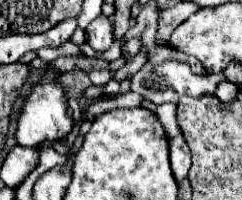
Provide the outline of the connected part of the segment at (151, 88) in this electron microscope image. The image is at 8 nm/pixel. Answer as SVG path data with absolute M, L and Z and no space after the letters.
M165 60L165 62L159 62L159 64L147 62L137 74L131 76L131 90L141 94L149 102L155 102L155 104L165 104L165 102L177 104L177 100L181 96L201 96L205 92L213 94L221 78L223 78L223 72L211 74L211 76L197 76L197 74L191 72L189 64L179 62L179 60Z

